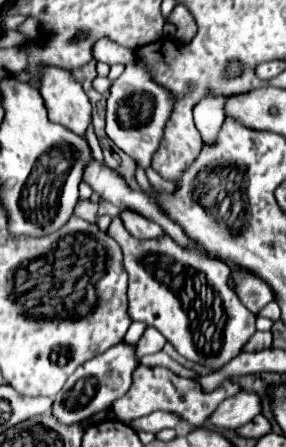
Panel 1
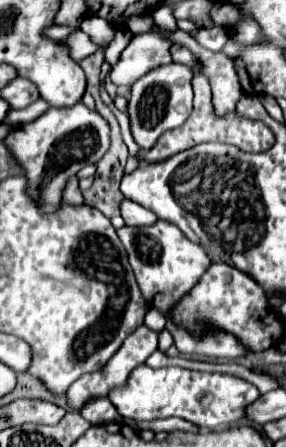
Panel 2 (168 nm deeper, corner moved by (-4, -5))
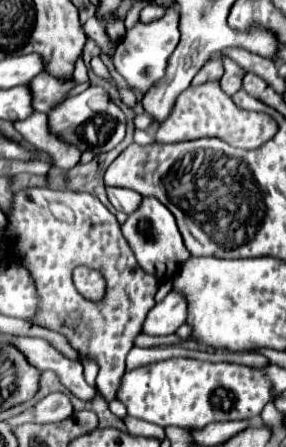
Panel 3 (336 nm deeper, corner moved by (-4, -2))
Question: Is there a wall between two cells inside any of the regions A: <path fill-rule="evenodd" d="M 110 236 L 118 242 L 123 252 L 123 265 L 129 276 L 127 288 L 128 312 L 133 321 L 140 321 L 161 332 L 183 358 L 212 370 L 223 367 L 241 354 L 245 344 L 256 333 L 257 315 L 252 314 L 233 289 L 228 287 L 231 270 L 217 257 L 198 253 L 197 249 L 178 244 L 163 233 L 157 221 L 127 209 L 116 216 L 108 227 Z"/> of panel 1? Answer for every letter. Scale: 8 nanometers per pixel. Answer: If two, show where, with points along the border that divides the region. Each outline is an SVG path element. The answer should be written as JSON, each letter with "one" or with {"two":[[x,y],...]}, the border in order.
{"A":{"two":[[120,217],[123,225],[134,236],[139,238],[151,238],[163,233]]}}

